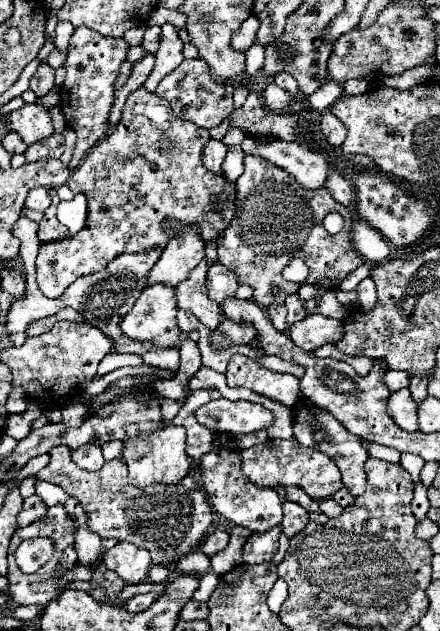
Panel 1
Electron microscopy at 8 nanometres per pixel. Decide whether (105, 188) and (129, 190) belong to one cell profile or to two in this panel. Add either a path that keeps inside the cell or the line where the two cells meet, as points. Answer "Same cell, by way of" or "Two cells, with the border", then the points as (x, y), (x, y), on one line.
Same cell, by way of (117, 188)

